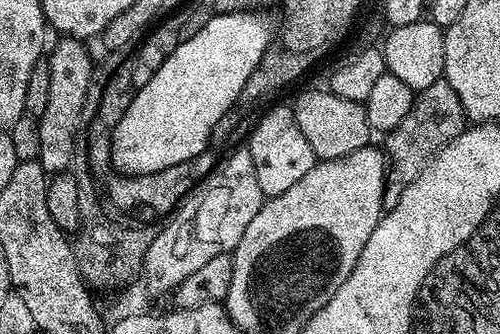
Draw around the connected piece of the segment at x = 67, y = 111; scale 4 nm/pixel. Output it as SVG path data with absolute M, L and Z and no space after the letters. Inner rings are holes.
M60 37L57 43L51 44L50 50L46 55L46 62L50 69L50 101L46 101L46 109L38 117L40 123L36 127L36 135L40 138L39 163L47 173L64 173L71 168L72 154L74 153L74 133L82 124L82 105L86 105L86 89L90 85L90 73L94 62L93 56L88 56L88 51L83 42L79 39Z

